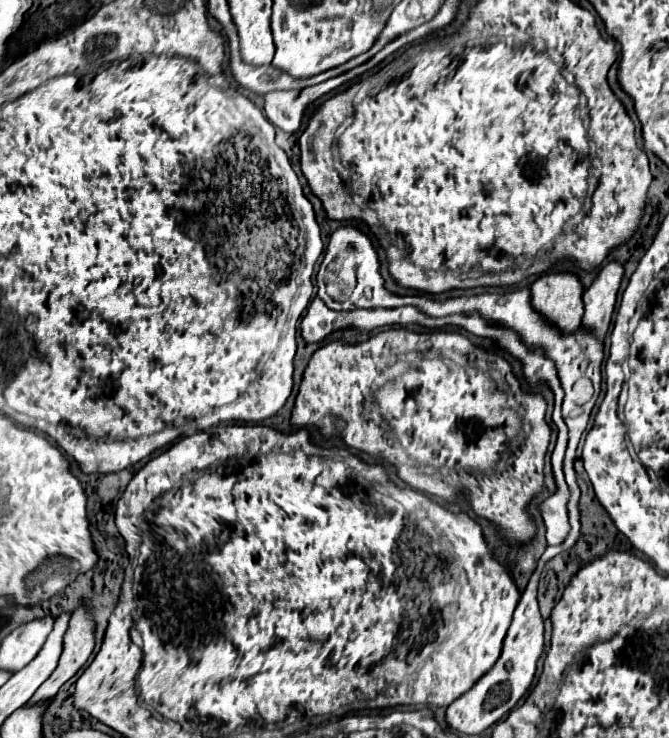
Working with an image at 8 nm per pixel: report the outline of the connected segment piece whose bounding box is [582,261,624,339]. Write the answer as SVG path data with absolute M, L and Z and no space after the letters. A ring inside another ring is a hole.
M608 261L602 269L598 269L596 279L584 293L584 319L582 325L588 325L590 329L596 329L598 337L604 339L612 311L616 305L616 293L620 289L620 281L624 275L624 267L618 261Z

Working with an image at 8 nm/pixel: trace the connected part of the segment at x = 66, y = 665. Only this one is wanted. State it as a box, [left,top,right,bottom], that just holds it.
[30,609,94,703]

